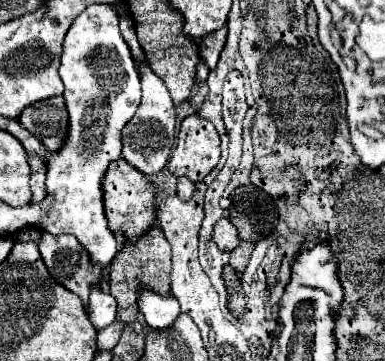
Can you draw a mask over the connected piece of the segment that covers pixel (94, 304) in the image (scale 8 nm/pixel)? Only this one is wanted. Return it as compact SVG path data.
M94 286L89 295L86 314L92 320L92 326L96 330L102 330L102 328L106 328L108 324L112 324L116 319L116 299L112 295L104 293L101 288Z

